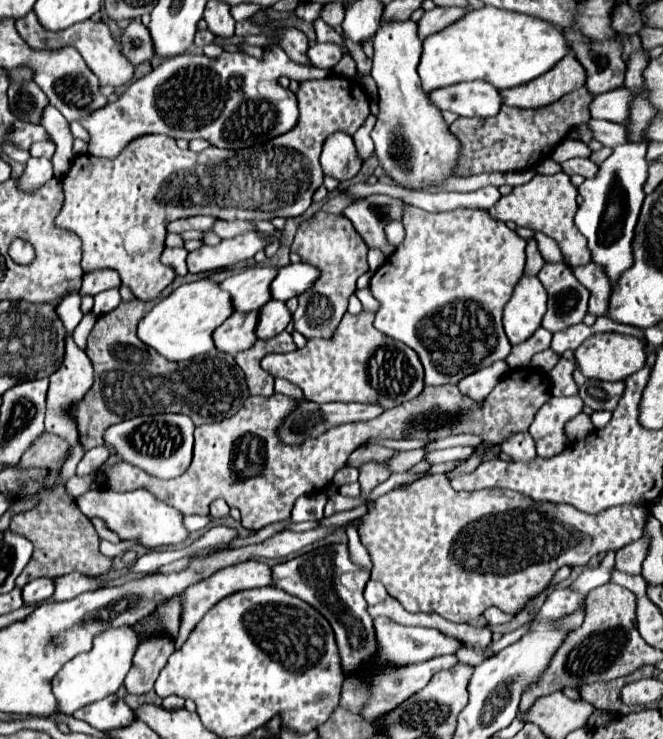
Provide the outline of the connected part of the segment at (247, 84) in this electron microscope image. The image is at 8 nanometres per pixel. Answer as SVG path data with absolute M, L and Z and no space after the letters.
M273 46L273 50L263 56L263 60L239 52L223 52L219 58L207 58L203 54L187 52L165 60L147 76L135 80L117 102L107 104L97 112L91 112L89 116L85 116L85 120L79 120L79 124L89 132L89 154L101 158L115 158L133 138L143 134L167 134L175 140L203 138L217 148L235 148L235 150L247 148L253 144L267 142L273 136L285 134L297 122L297 104L293 100L293 92L279 86L277 82L279 76L289 76L290 80L300 83L305 80L327 78L330 73L331 70L328 69L297 64L289 60L289 56L279 46Z

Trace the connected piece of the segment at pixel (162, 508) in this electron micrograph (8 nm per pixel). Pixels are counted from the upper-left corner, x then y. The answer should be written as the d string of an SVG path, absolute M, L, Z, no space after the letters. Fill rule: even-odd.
M107 488L89 490L77 498L77 506L89 518L93 516L103 518L107 526L119 534L121 540L139 540L139 544L147 548L157 548L163 544L179 544L189 534L181 524L181 514L169 504L155 500L147 490L135 490L125 494L115 494Z

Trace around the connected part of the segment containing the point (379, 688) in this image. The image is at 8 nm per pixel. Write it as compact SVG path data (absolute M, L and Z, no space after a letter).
M437 656L421 664L387 668L383 672L377 672L377 676L369 680L371 700L367 702L361 714L365 716L365 720L371 720L385 714L387 710L393 710L403 700L407 700L417 690L421 690L431 680L433 674L441 670L449 670L453 666L457 666L455 656Z

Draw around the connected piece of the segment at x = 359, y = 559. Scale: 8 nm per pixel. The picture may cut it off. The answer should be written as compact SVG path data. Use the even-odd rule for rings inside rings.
M352 526L346 527L348 537L348 548L351 560L361 568L371 572L373 564L366 548L361 544L359 534L356 528Z

